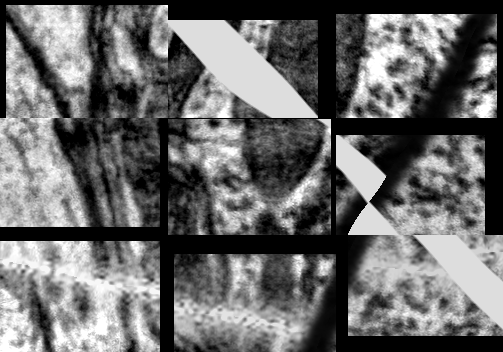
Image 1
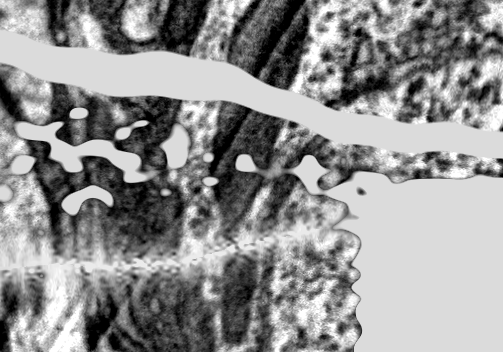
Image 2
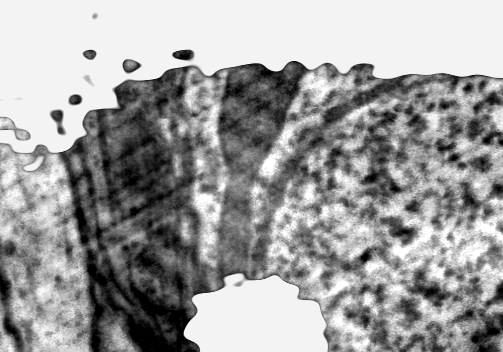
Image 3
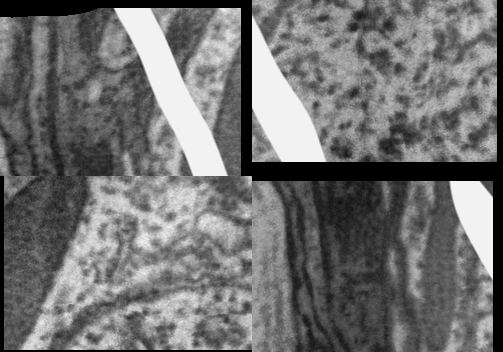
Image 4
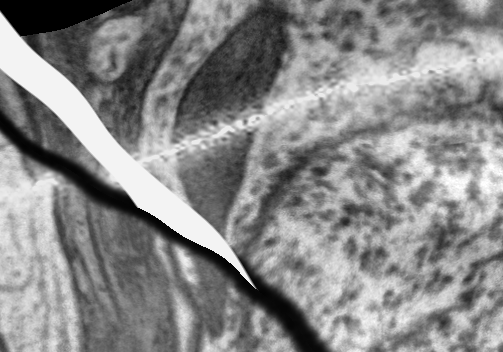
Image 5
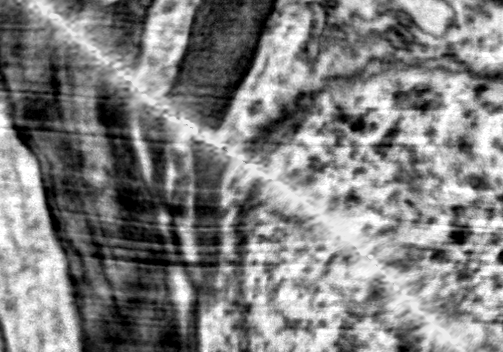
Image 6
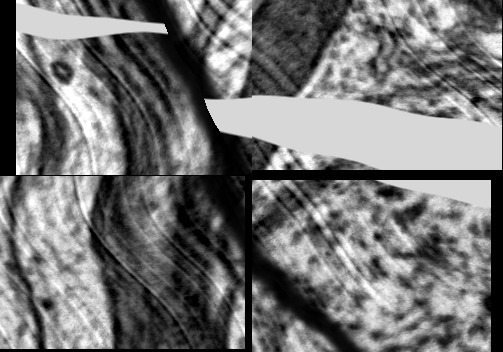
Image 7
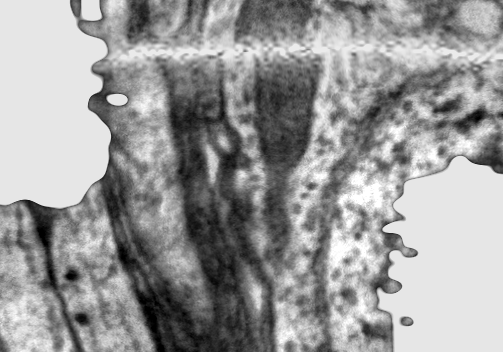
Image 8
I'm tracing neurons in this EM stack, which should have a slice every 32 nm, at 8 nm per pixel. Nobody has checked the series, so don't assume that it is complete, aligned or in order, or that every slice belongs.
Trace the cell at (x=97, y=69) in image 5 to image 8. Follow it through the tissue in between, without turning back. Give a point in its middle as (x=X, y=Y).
(x=169, y=6)

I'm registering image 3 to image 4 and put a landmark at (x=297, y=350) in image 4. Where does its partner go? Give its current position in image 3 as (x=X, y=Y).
(x=97, y=320)

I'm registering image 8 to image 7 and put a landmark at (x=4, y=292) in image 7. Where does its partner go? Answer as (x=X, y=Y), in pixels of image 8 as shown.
(x=38, y=309)

